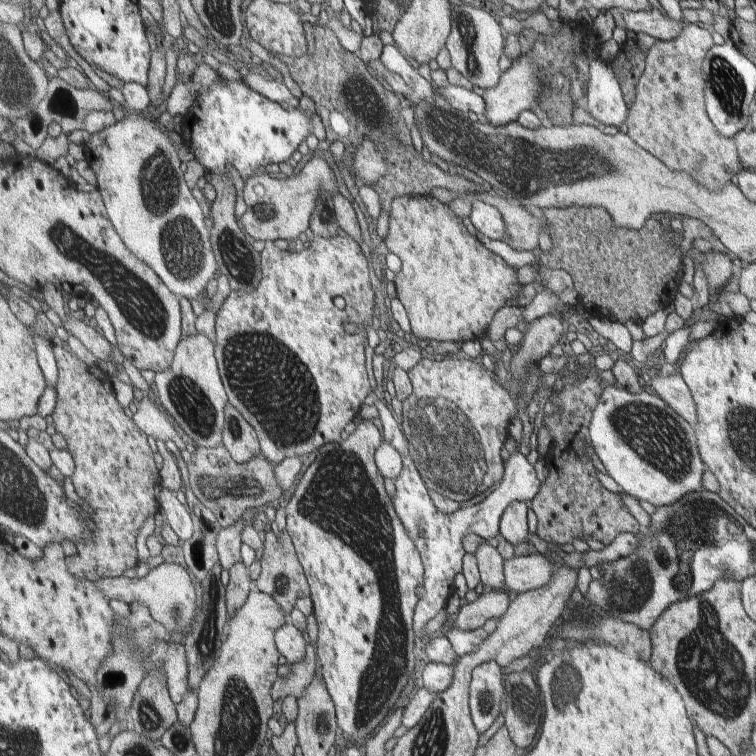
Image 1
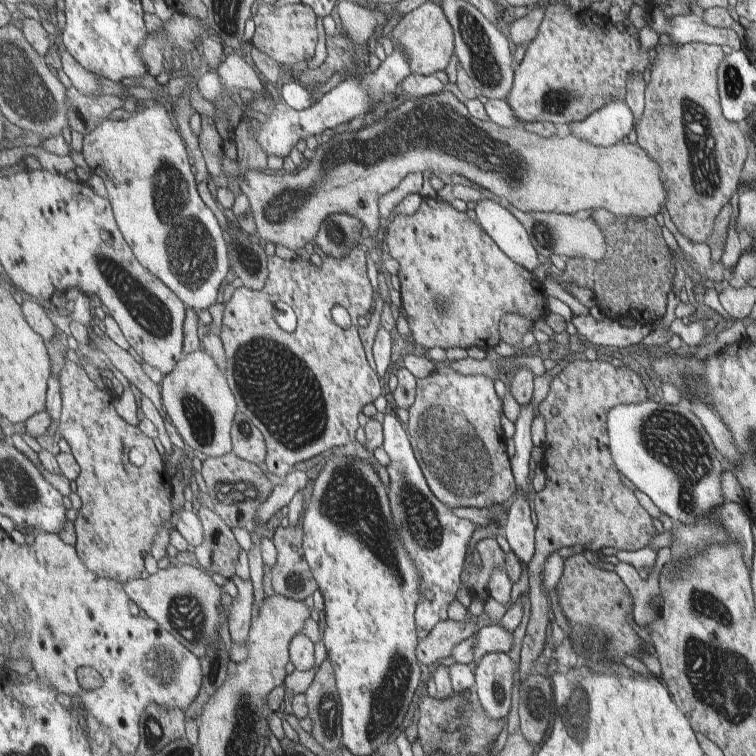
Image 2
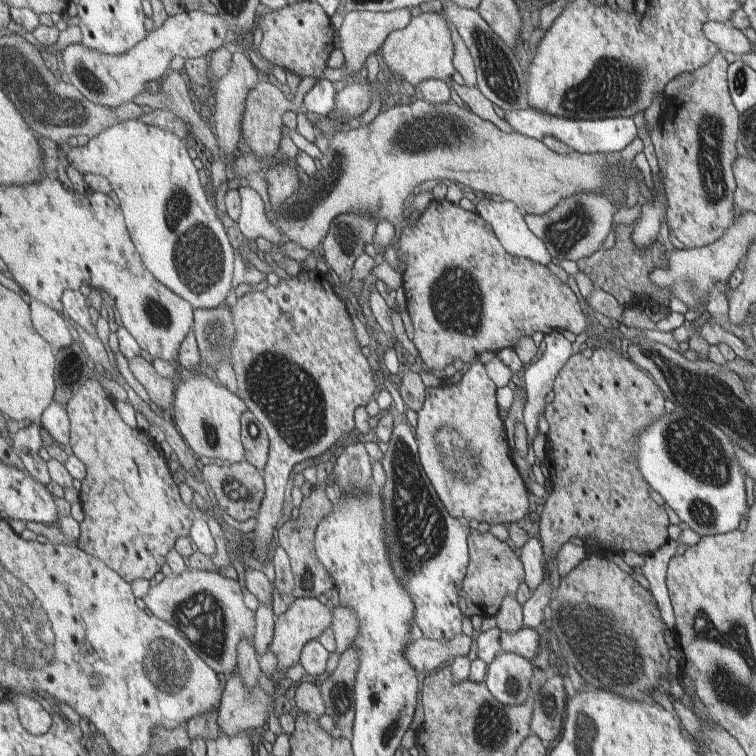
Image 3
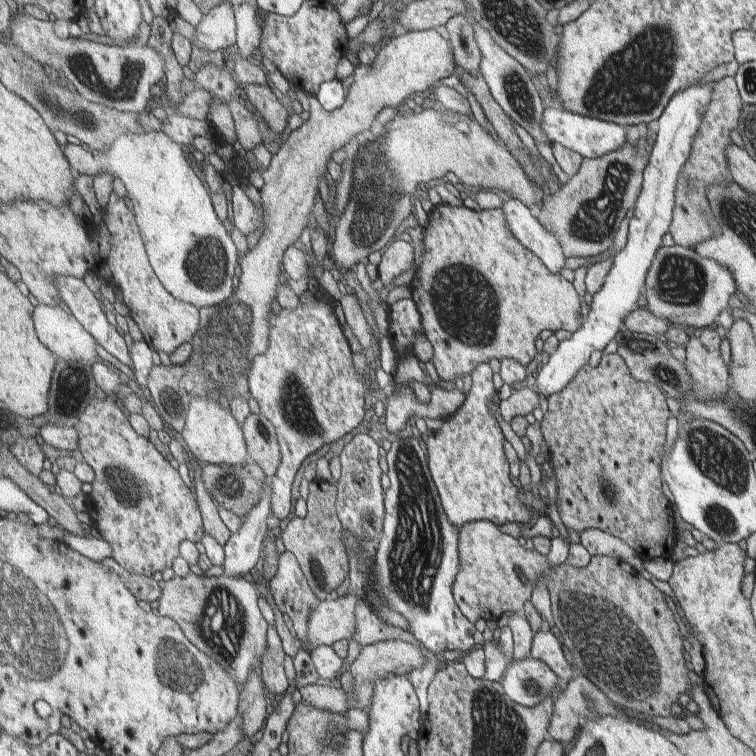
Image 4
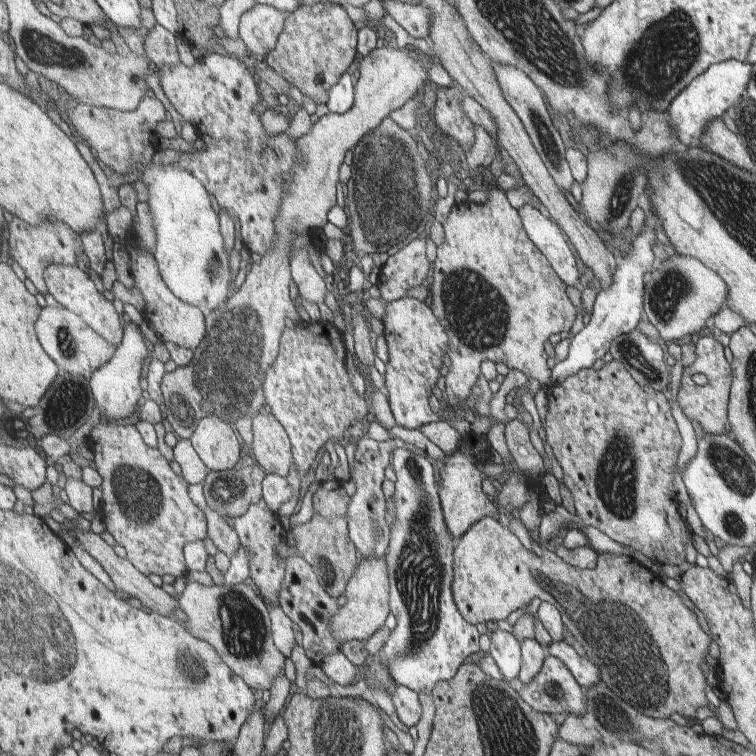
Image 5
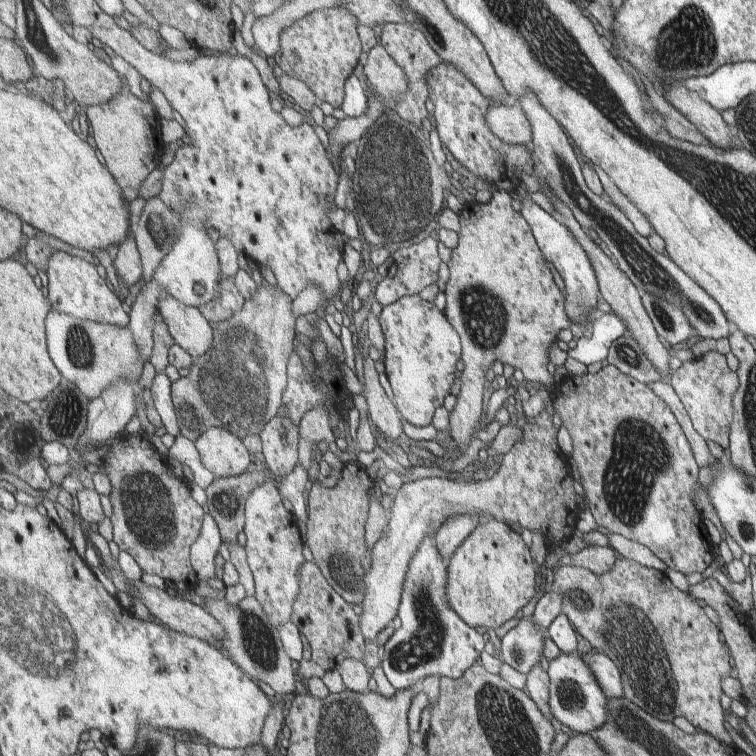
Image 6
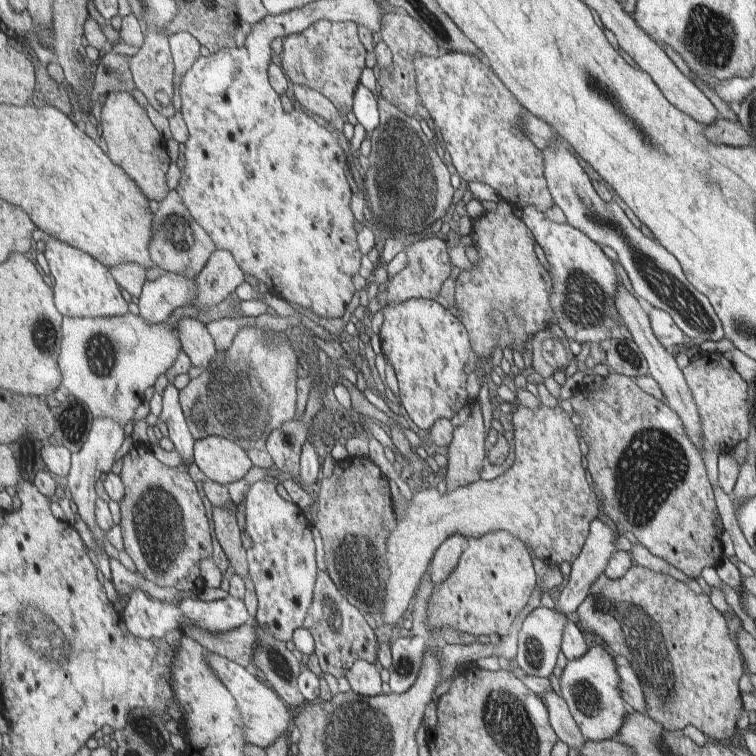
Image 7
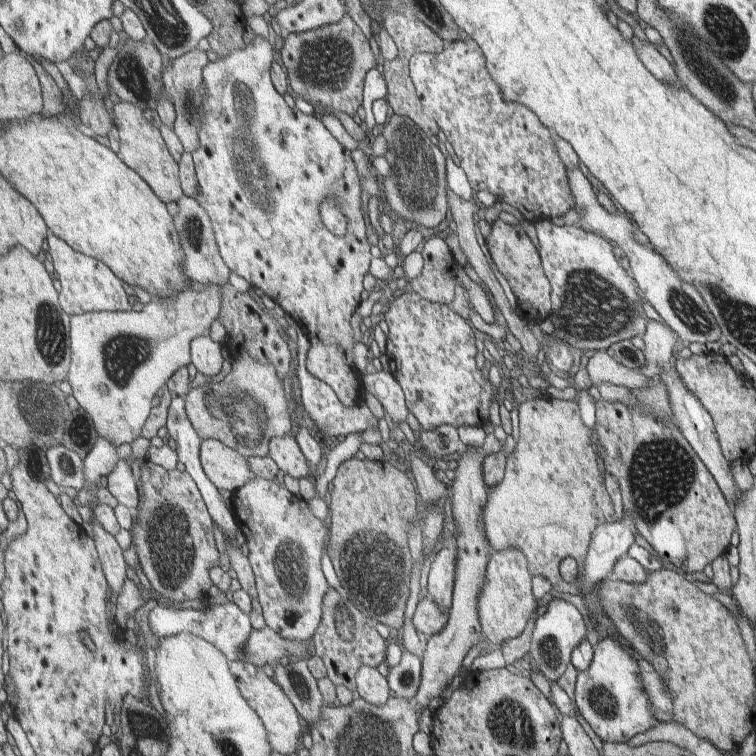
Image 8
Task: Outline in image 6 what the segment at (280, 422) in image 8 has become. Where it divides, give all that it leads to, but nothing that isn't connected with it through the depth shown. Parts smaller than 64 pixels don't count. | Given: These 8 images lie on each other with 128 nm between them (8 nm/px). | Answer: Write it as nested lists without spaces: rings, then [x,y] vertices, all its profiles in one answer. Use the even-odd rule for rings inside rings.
[[[262,282],[253,298],[245,301],[245,308],[241,310],[241,314],[219,323],[220,331],[214,331],[212,350],[195,360],[186,377],[179,378],[171,384],[171,398],[175,410],[178,410],[183,435],[196,441],[206,429],[222,428],[241,436],[260,436],[262,427],[279,416],[279,408],[285,408],[284,394],[289,388],[289,360],[292,360],[293,342],[297,334],[293,299],[278,284],[269,285]]]

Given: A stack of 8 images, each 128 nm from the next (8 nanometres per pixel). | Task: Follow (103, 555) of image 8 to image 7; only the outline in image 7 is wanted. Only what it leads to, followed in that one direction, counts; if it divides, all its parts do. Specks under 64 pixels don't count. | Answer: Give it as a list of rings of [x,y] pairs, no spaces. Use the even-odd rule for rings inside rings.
[[[107,416],[107,418],[95,417],[93,428],[91,428],[89,438],[87,438],[87,442],[85,442],[83,448],[81,448],[81,452],[77,452],[77,454],[73,453],[71,474],[69,474],[69,478],[65,479],[66,486],[70,490],[72,500],[76,504],[78,510],[77,516],[81,517],[94,534],[97,546],[99,546],[104,554],[106,553],[103,549],[103,540],[107,540],[107,537],[105,530],[97,524],[96,512],[97,500],[99,500],[99,497],[97,496],[97,492],[95,492],[95,486],[97,486],[97,480],[101,478],[101,474],[105,473],[108,475],[111,473],[113,464],[117,461],[115,456],[117,456],[119,448],[123,446],[124,440],[125,428],[123,428],[115,418],[109,418],[109,416]]]

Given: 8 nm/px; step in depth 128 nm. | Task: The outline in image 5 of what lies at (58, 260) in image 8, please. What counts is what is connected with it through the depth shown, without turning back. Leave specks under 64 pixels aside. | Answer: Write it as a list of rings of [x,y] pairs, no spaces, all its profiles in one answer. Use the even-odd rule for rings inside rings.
[[[53,264],[45,271],[48,292],[65,308],[72,310],[113,346],[119,346],[124,337],[124,326],[113,302],[101,293],[101,286],[91,280],[77,265]]]

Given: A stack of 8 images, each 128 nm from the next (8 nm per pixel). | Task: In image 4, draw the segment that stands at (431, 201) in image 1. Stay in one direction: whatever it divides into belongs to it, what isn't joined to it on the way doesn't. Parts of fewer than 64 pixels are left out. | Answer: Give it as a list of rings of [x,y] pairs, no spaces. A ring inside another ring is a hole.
[[[441,203],[430,208],[430,216],[429,226],[427,226],[427,230],[423,231],[424,254],[422,263],[414,275],[410,290],[412,291],[412,299],[416,301],[421,310],[421,316],[424,317],[426,338],[433,348],[432,362],[442,382],[454,382],[457,377],[472,376],[473,372],[480,367],[480,364],[487,363],[492,358],[499,360],[513,358],[521,366],[527,367],[531,361],[538,359],[540,356],[539,350],[535,348],[535,342],[537,342],[537,338],[539,338],[539,334],[543,330],[565,329],[574,333],[583,326],[585,316],[581,314],[581,300],[579,300],[579,294],[577,294],[575,286],[569,280],[565,280],[561,274],[554,273],[535,252],[525,248],[525,244],[521,240],[517,240],[517,236],[513,236],[513,228],[509,228],[509,218],[505,216],[502,207],[477,211],[467,206],[467,203],[463,206],[451,206]]]

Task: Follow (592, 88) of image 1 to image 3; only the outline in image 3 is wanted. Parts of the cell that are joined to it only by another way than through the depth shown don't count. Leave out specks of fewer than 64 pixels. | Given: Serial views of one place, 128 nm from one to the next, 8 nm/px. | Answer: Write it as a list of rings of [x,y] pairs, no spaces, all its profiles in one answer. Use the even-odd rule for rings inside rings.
[[[537,108],[519,110],[519,112],[505,112],[505,120],[518,133],[541,140],[545,136],[553,136],[579,154],[612,154],[625,150],[637,138],[637,126],[633,118],[608,119],[571,119],[563,116],[553,116],[541,112]]]

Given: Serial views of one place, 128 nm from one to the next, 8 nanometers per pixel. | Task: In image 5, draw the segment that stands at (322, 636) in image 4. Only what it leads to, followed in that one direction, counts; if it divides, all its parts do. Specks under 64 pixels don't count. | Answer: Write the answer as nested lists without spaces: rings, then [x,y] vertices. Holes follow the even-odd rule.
[[[384,555],[383,558],[377,558],[377,556],[363,558],[361,566],[356,568],[356,573],[353,588],[347,590],[347,594],[349,594],[347,602],[331,618],[331,630],[333,630],[333,636],[339,642],[353,639],[366,641],[377,630],[381,630],[385,626],[387,616],[392,613],[392,601],[389,598],[389,564],[387,564],[387,556]]]

